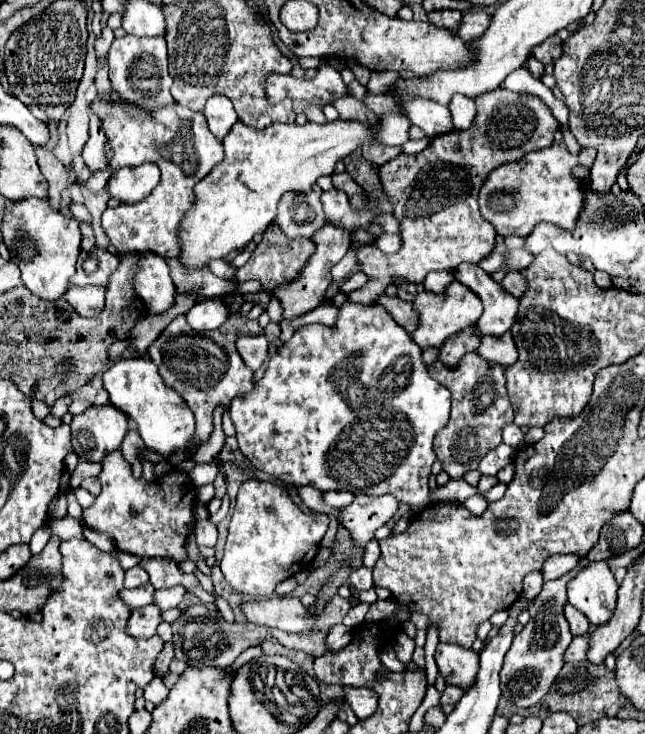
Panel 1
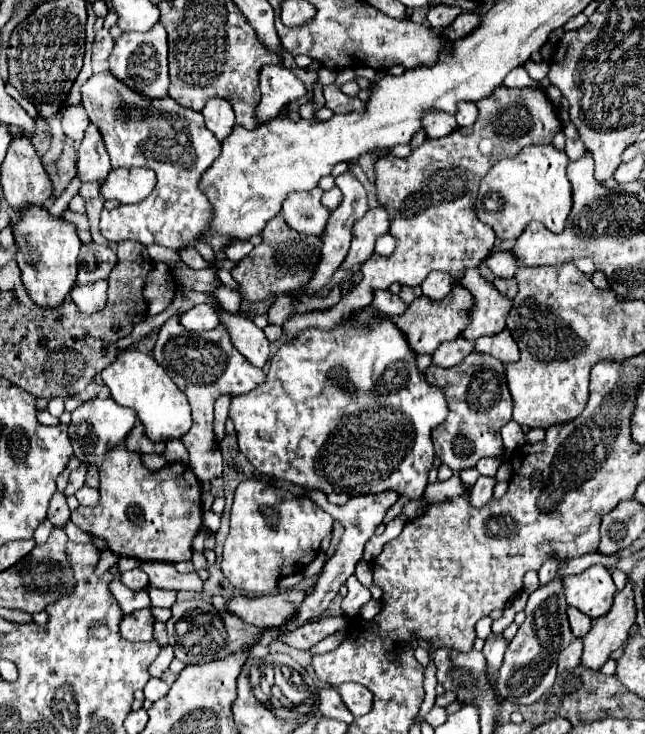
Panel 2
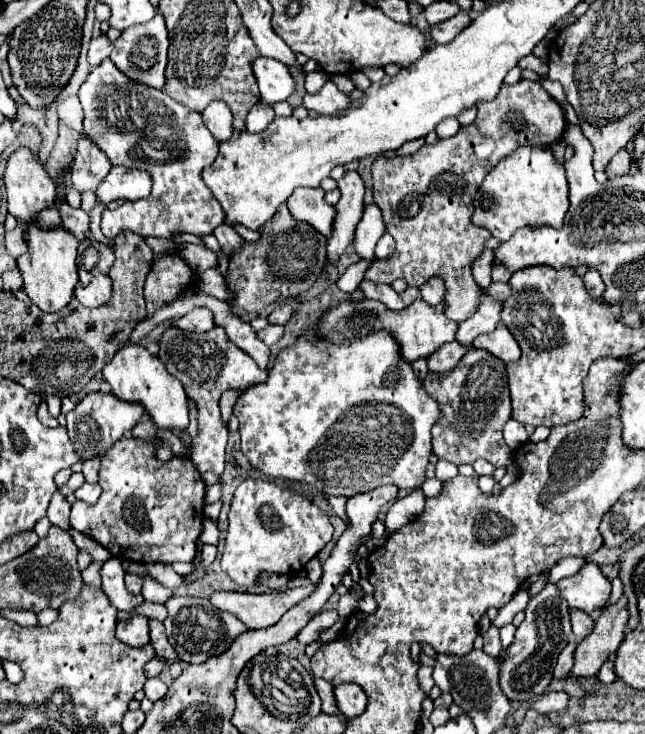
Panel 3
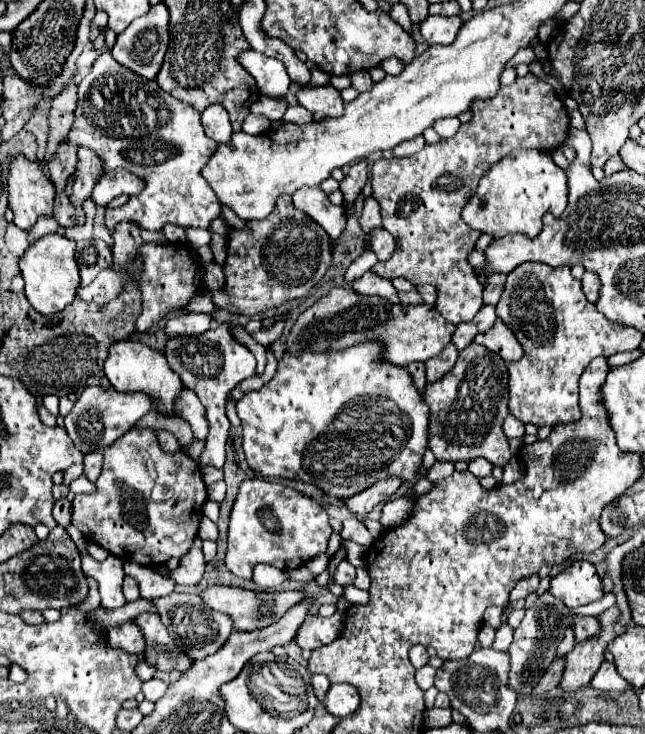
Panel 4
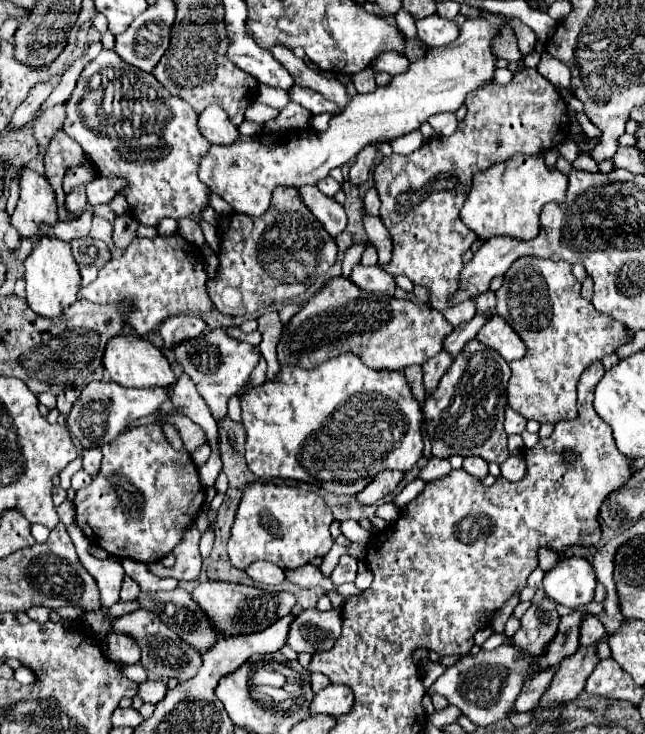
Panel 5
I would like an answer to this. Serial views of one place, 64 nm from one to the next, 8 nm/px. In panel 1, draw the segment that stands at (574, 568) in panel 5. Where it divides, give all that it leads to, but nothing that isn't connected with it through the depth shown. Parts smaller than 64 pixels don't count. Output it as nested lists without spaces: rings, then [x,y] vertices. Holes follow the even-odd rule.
[[[594,562],[568,582],[568,602],[580,610],[592,626],[600,626],[612,618],[616,590],[618,582],[610,566],[606,562]]]

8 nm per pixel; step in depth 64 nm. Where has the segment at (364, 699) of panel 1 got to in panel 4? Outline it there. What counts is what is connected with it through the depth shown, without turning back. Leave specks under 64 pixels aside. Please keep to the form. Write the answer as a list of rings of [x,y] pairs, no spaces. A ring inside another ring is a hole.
[[[332,684],[326,694],[324,708],[336,718],[352,716],[360,708],[360,694],[352,684]]]

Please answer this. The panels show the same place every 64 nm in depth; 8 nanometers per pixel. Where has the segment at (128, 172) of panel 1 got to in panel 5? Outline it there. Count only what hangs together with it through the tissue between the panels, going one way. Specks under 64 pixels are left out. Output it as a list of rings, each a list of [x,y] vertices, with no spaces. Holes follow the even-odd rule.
[[[96,176],[88,184],[88,204],[98,206],[98,204],[108,204],[116,194],[120,194],[128,186],[124,178],[100,178]]]

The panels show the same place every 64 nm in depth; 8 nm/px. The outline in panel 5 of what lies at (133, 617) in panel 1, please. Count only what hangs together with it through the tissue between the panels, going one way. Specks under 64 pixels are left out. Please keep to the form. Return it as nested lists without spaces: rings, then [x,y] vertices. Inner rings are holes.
[[[112,634],[106,638],[106,652],[110,658],[116,658],[126,664],[134,664],[140,660],[140,646],[128,638],[128,634]]]

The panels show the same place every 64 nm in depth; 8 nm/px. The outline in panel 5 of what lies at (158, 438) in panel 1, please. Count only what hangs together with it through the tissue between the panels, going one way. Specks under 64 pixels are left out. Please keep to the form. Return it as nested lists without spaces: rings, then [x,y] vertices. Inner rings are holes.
[[[138,336],[112,338],[106,344],[104,368],[108,370],[112,382],[126,386],[126,388],[166,388],[166,390],[172,390],[172,386],[178,380],[170,362],[162,354],[162,350],[156,348],[152,342],[138,338]]]

